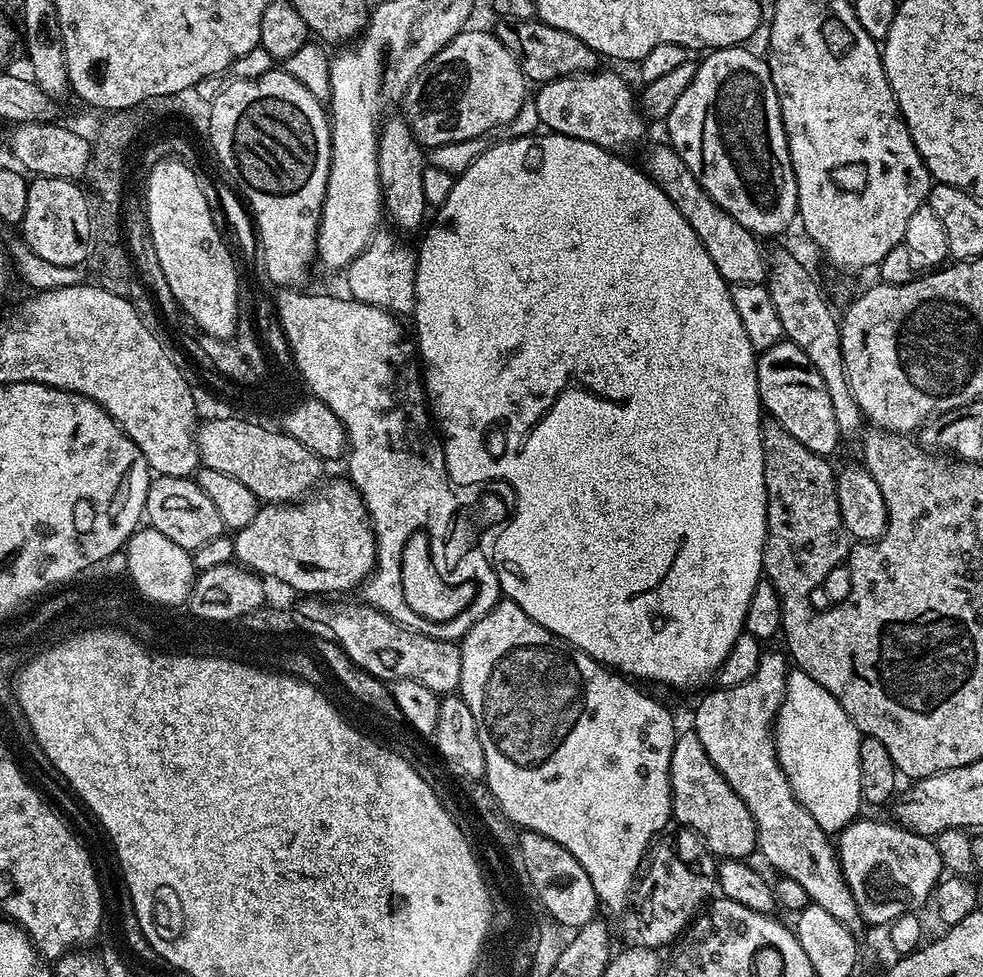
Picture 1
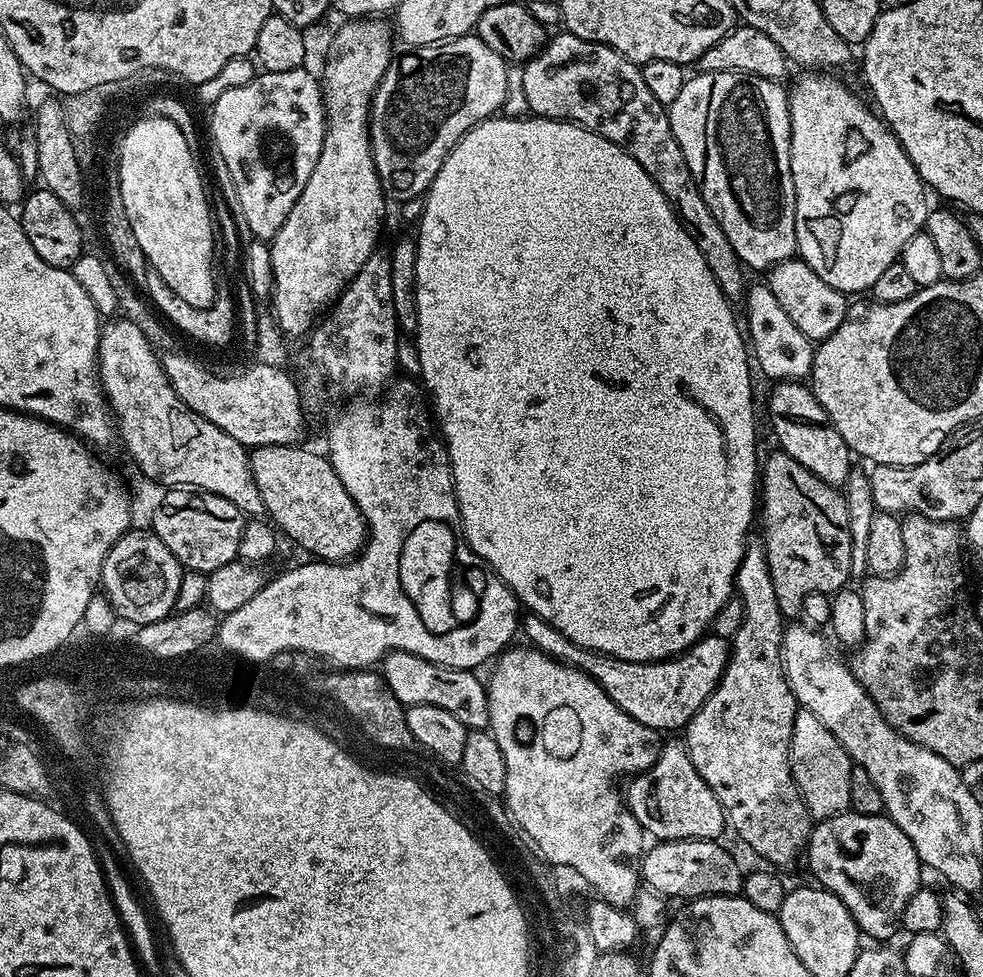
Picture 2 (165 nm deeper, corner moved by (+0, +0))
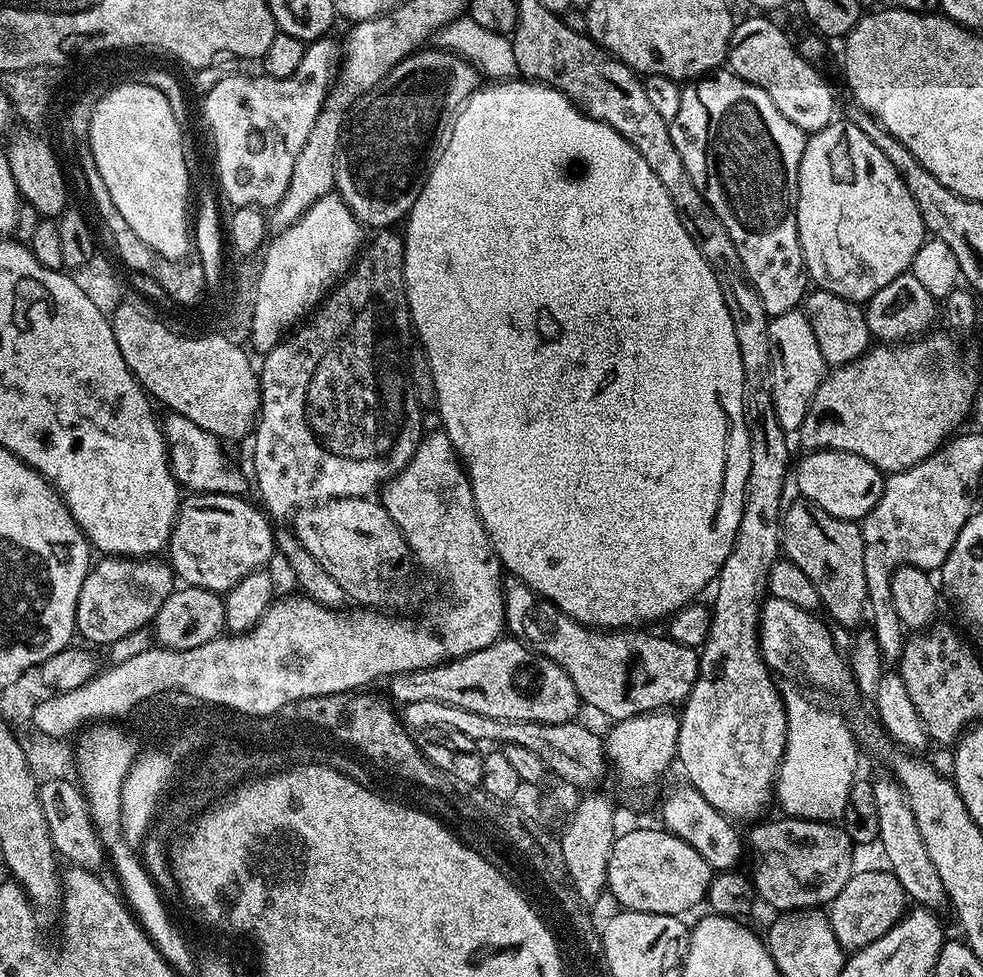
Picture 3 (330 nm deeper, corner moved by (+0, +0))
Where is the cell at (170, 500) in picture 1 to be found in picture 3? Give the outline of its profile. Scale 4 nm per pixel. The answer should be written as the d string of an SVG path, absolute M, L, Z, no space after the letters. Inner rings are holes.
M206 492L189 495L181 503L166 556L173 573L179 579L181 576L185 585L223 594L238 586L246 574L261 571L274 556L274 528L268 525L269 517L255 503L244 499L248 498Z

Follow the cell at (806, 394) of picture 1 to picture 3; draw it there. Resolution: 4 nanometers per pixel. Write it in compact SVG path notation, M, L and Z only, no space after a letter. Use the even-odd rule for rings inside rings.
M829 448L808 450L803 455L804 457L794 464L794 480L796 476L796 488L800 491L797 493L810 503L822 506L826 514L860 522L870 514L870 510L874 510L878 498L882 498L885 473L866 462L866 458Z

